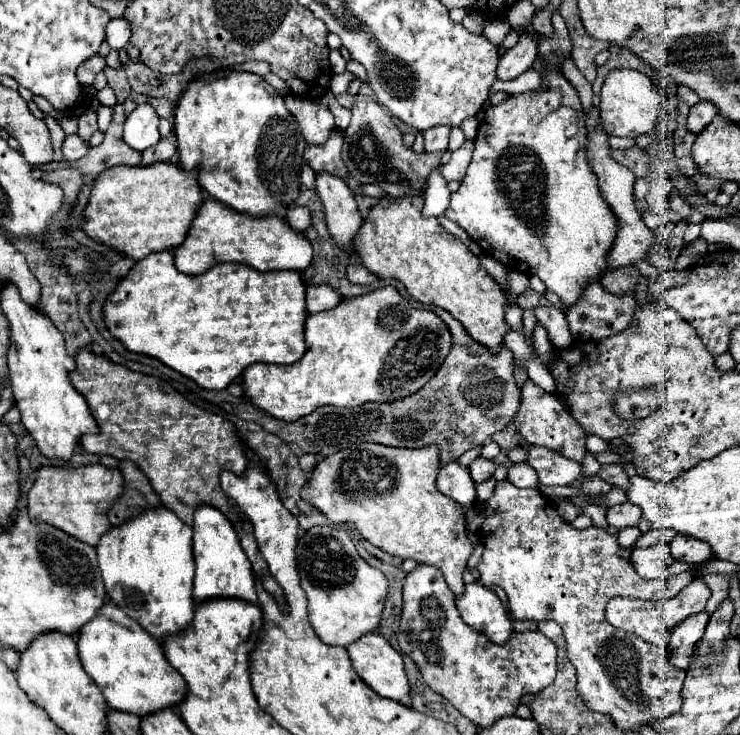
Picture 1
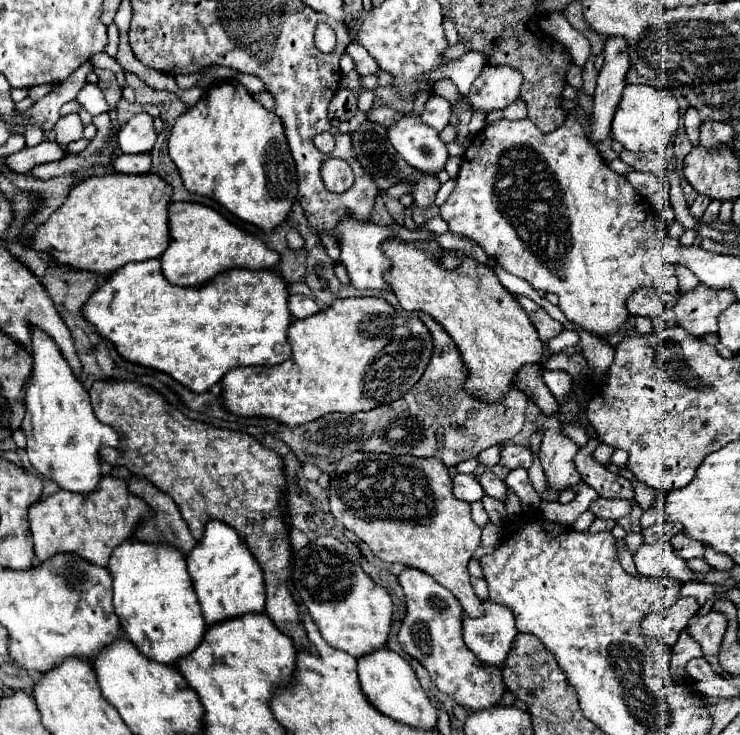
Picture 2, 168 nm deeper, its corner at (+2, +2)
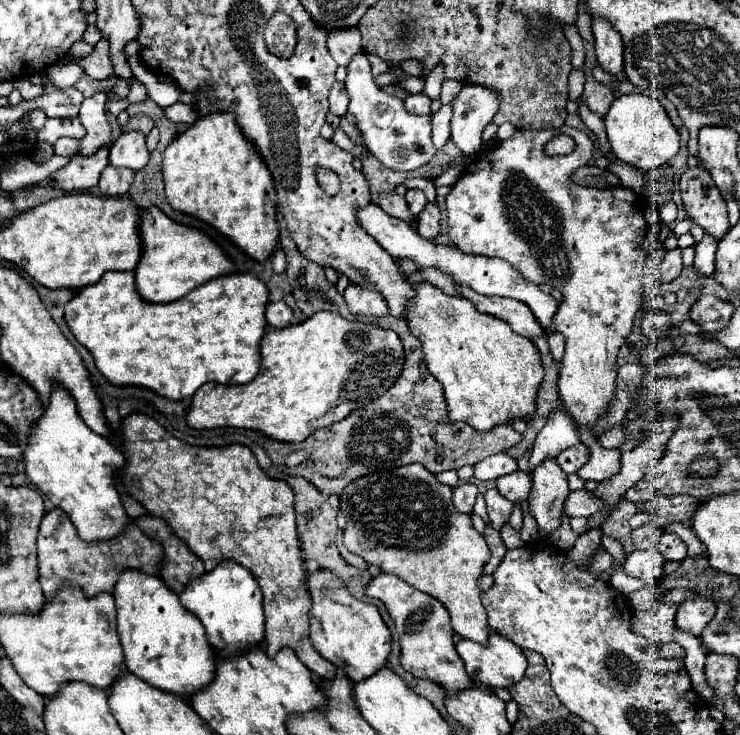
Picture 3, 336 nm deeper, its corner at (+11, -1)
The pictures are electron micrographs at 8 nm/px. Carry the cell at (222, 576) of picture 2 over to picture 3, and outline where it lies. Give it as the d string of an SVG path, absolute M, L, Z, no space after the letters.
M220 560L220 566L212 572L204 572L204 576L198 576L192 584L188 584L188 588L184 588L184 592L180 592L180 602L200 618L206 628L208 642L226 656L238 654L264 638L262 592L256 578L252 578L248 568L242 564Z

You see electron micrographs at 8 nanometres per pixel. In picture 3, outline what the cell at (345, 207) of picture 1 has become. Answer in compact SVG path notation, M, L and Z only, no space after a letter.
M348 284L344 290L344 300L354 314L374 314L374 316L386 316L388 304L384 304L384 296L376 290L366 290L364 286Z

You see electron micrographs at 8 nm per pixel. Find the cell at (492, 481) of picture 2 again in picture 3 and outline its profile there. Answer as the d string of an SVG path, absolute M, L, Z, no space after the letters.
M496 488L486 490L484 500L486 500L488 516L490 516L490 522L494 528L500 528L504 522L508 522L510 514L512 514L512 502L510 500L500 496L500 492L496 492Z

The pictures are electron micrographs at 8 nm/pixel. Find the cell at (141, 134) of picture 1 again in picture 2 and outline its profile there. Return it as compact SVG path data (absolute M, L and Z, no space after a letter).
M139 113L127 121L117 133L117 147L121 153L147 153L153 149L157 133L153 129L153 117L147 113Z

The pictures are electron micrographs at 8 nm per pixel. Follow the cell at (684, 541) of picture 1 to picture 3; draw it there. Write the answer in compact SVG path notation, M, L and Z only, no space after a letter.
M664 534L656 544L656 550L664 554L666 560L684 560L686 558L686 544L676 534Z

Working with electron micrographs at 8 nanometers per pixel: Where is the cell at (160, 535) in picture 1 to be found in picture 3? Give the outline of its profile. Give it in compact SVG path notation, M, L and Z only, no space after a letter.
M136 568L122 570L114 586L114 600L118 612L118 636L130 672L156 688L186 698L214 678L214 650L206 640L204 626L180 604L176 592L172 592L160 576Z

